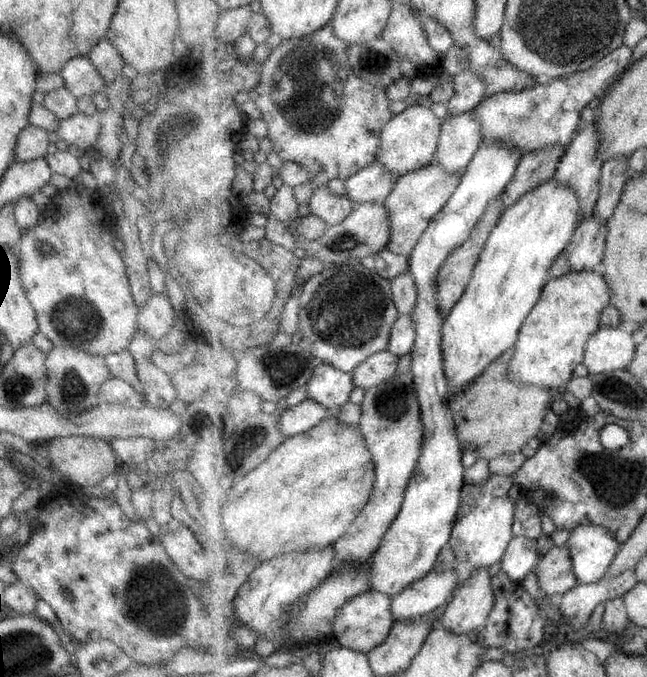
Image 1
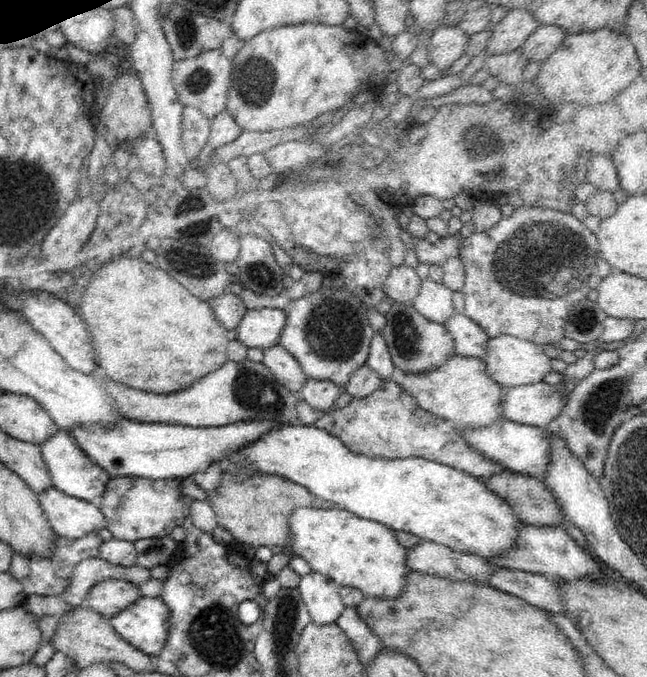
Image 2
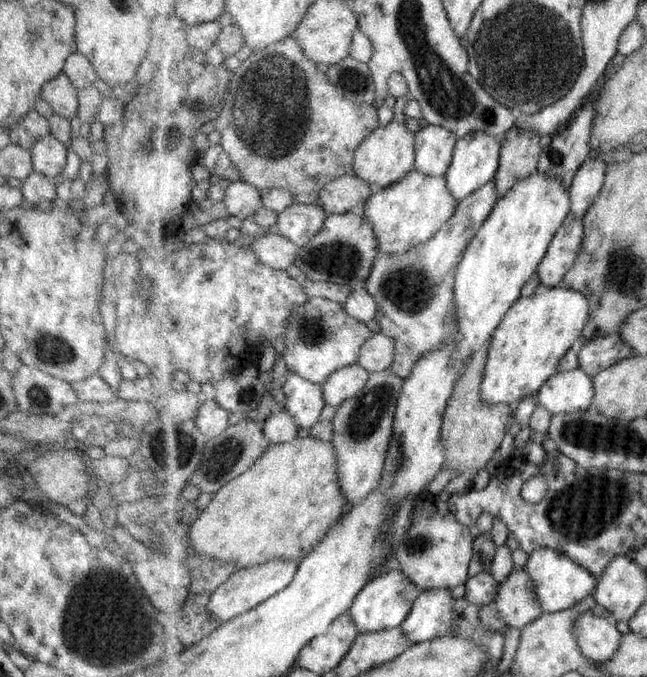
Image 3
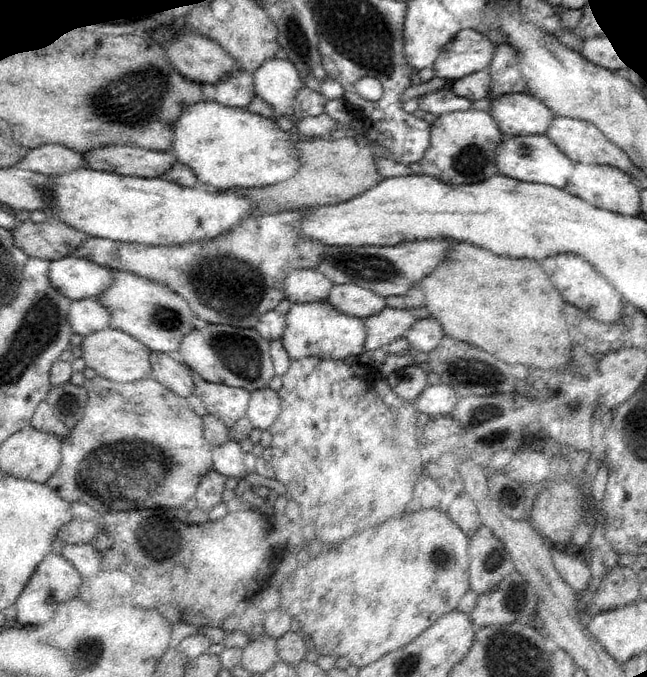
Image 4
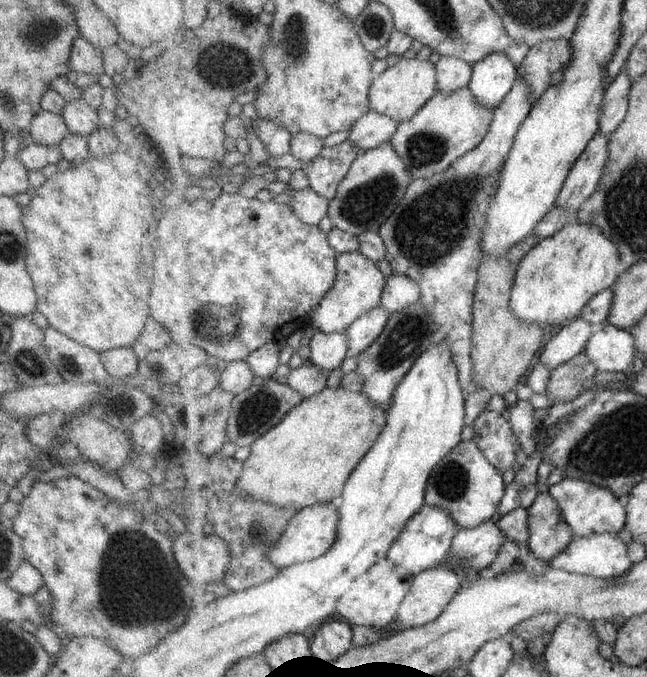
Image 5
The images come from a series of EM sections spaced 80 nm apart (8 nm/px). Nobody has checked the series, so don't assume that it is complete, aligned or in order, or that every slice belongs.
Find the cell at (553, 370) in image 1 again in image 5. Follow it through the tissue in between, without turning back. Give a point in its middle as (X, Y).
(555, 281)

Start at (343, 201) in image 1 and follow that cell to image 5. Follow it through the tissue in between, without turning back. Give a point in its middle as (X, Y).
(325, 174)

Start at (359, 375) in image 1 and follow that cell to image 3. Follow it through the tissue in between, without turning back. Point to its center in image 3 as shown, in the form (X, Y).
(347, 382)

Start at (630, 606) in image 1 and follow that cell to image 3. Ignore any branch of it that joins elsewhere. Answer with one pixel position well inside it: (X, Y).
(599, 638)

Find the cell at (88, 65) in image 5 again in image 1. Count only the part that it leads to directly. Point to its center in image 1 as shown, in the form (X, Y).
(81, 78)

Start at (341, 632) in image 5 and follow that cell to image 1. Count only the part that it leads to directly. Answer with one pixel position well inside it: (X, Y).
(346, 670)

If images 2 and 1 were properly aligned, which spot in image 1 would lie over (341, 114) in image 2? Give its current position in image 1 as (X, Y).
(135, 239)

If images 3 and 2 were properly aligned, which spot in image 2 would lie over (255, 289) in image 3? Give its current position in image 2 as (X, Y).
(368, 276)

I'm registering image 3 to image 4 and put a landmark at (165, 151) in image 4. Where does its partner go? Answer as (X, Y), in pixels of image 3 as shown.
(563, 274)

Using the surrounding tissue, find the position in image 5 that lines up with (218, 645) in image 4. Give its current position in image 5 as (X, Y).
(98, 89)

